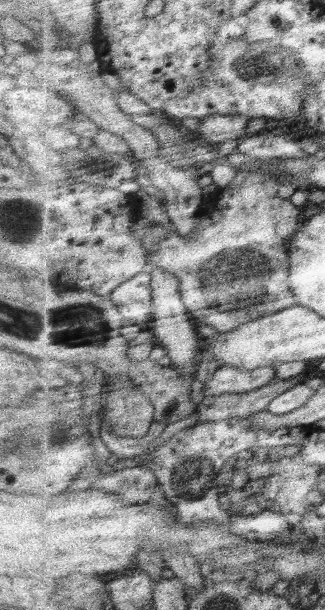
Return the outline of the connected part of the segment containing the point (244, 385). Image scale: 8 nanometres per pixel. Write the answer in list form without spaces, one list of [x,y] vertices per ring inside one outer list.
[[[269,365],[255,370],[238,366],[221,366],[204,385],[206,396],[227,393],[250,393],[278,379],[278,370]]]

